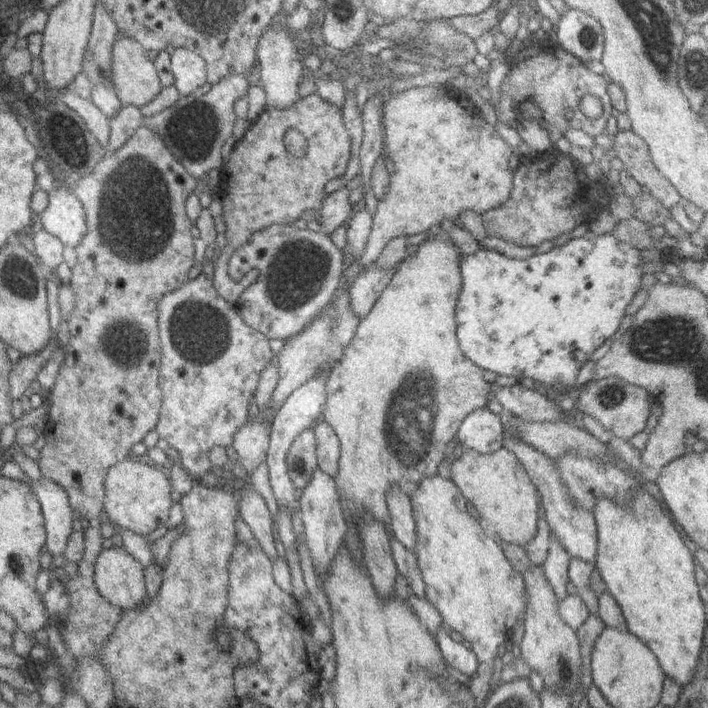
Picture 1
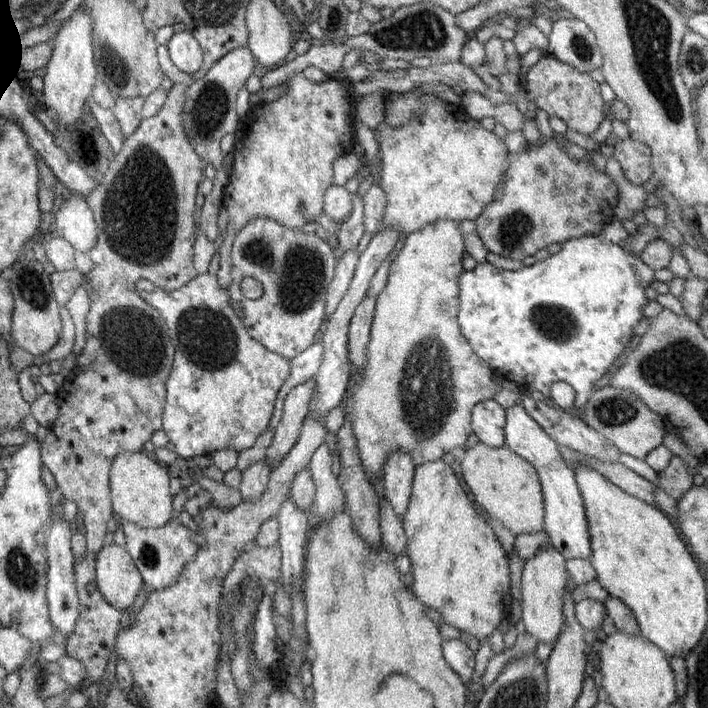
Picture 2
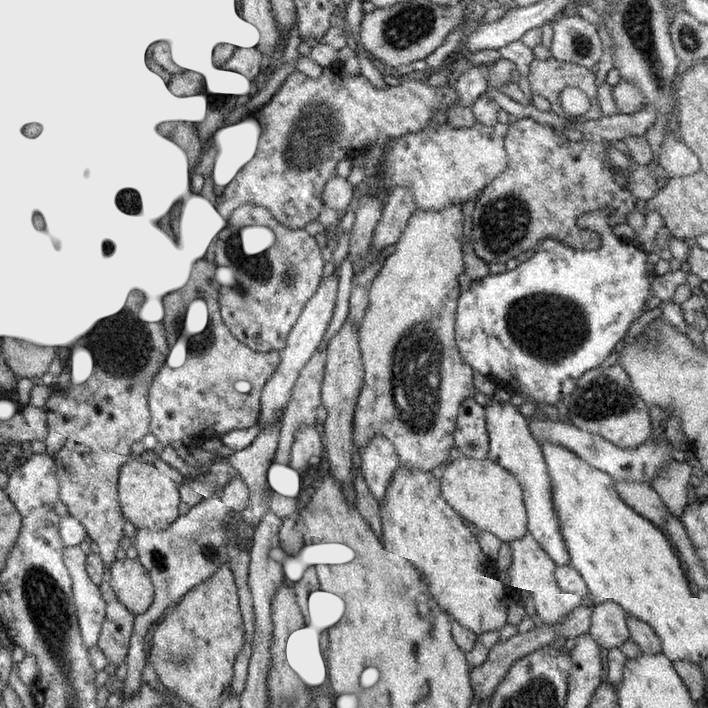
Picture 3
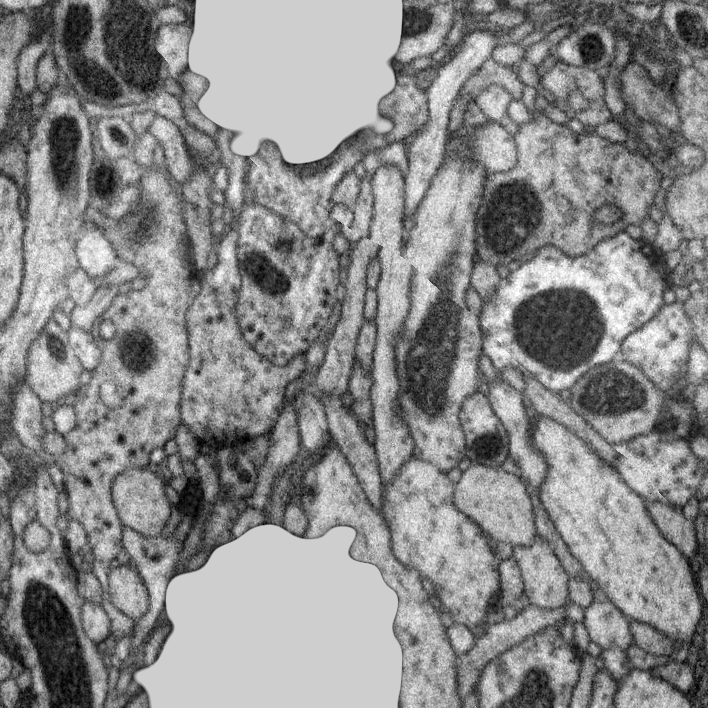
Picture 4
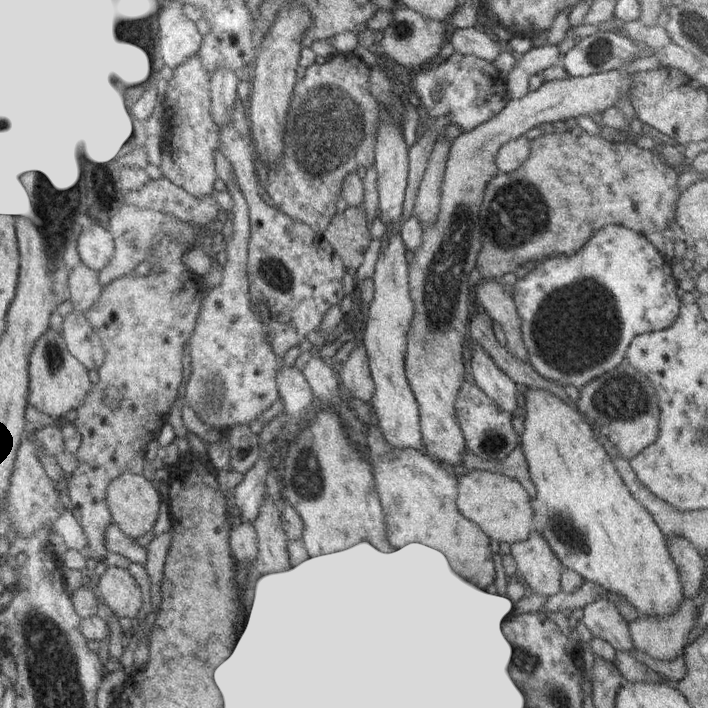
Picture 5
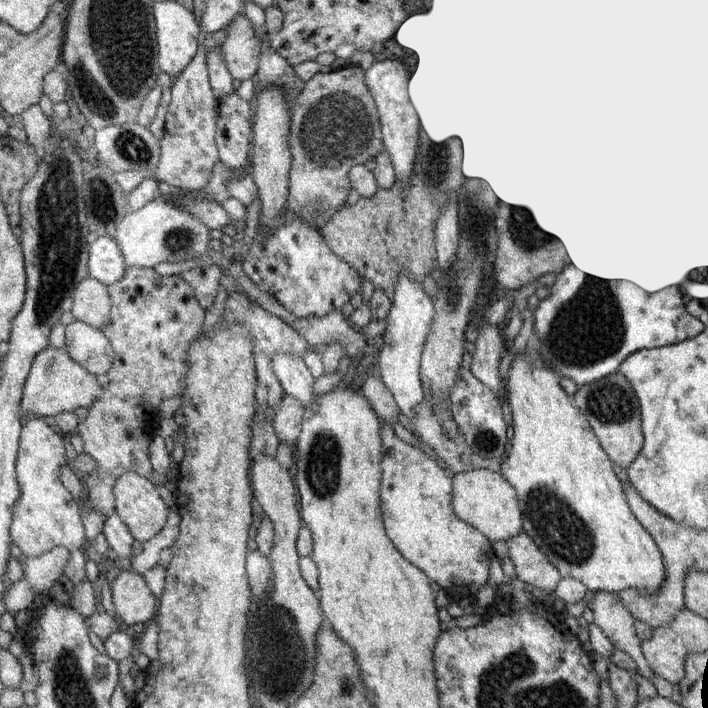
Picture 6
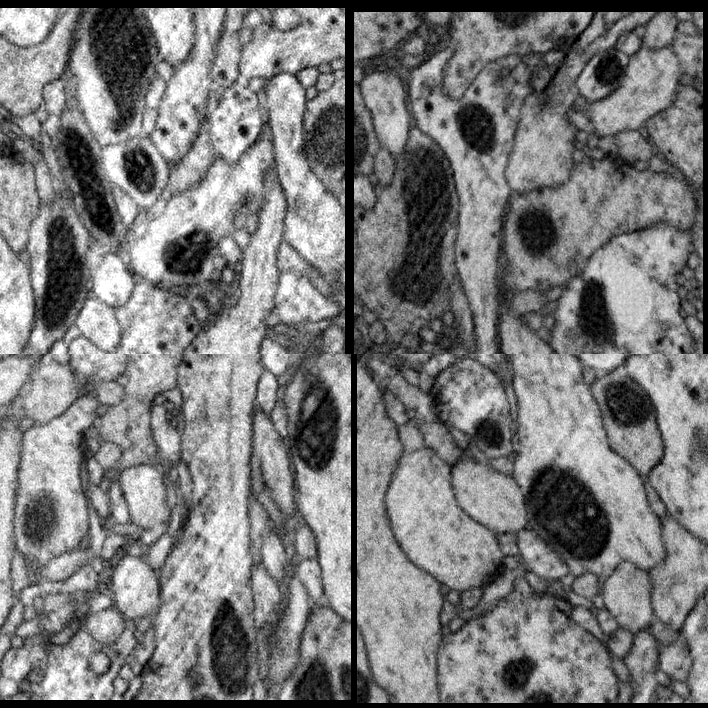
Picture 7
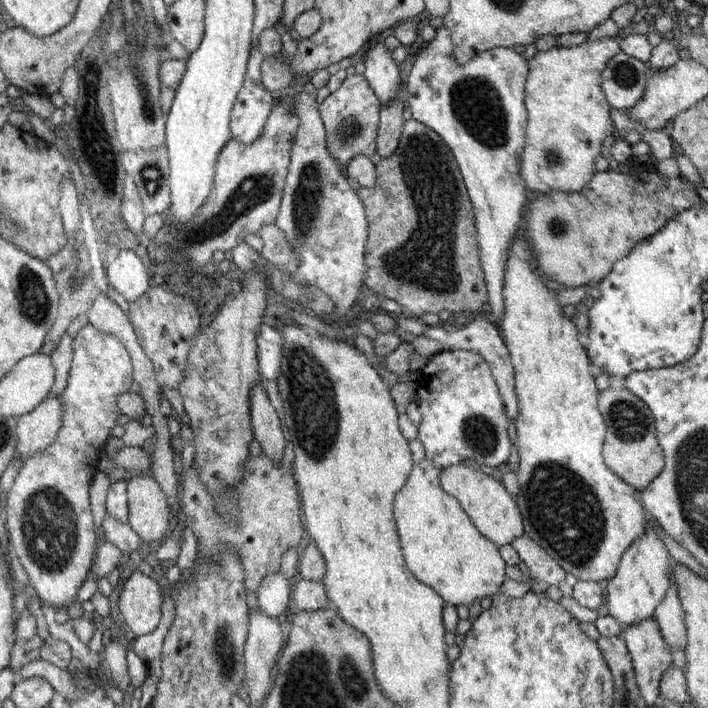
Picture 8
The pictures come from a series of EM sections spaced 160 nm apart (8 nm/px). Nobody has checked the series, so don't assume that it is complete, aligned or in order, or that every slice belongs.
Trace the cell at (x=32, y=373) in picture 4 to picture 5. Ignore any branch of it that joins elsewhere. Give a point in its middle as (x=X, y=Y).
(x=57, y=384)

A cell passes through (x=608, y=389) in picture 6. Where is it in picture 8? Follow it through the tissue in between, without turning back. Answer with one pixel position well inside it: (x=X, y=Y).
(x=632, y=452)

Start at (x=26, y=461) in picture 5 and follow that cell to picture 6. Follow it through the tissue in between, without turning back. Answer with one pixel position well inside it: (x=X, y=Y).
(x=47, y=514)

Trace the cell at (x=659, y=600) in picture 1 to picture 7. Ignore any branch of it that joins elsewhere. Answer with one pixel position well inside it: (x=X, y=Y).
(x=586, y=503)

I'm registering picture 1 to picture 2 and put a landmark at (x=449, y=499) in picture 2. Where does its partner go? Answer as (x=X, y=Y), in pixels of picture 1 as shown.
(x=442, y=511)

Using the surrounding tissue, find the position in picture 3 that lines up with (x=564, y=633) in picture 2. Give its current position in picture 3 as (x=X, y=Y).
(x=578, y=646)

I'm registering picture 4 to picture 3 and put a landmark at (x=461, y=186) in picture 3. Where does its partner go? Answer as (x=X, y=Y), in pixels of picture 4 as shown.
(x=465, y=183)

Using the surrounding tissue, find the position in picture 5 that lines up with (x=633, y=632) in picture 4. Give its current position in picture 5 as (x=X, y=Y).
(x=625, y=629)

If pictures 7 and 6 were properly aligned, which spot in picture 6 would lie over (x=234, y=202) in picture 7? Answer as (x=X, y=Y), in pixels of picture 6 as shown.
(x=242, y=189)

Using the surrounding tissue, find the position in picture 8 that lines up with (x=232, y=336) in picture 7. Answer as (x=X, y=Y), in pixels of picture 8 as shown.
(x=234, y=328)

